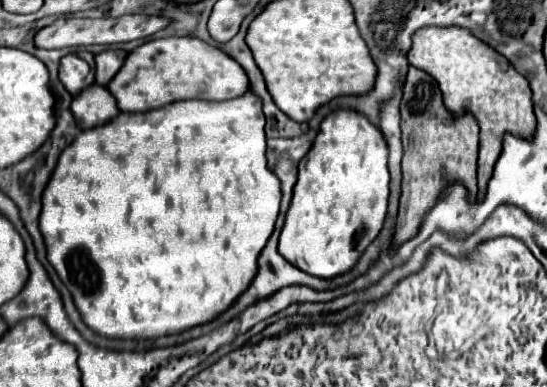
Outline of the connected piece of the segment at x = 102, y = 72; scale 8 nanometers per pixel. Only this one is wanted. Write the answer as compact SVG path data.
M105 50L105 52L97 54L95 56L97 84L99 86L107 86L115 78L115 74L121 70L125 58L127 58L125 50Z

